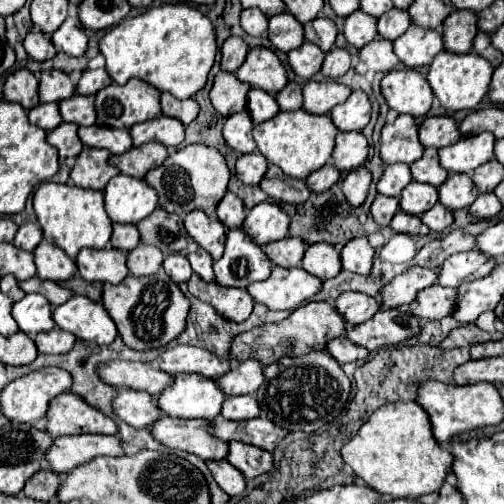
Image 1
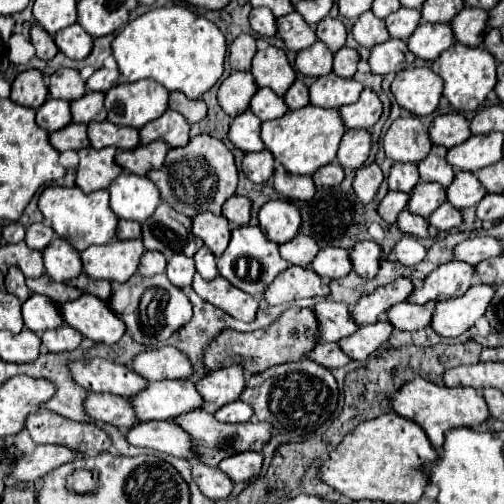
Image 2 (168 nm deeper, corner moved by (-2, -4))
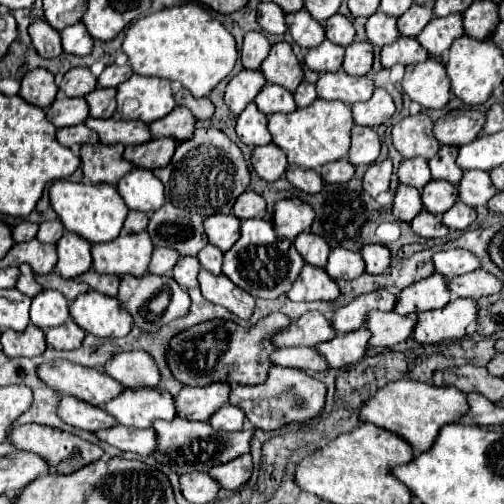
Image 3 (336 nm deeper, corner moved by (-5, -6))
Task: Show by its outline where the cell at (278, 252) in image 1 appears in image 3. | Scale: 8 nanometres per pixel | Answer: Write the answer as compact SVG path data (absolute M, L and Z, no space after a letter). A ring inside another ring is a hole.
M302 232L300 236L294 238L294 246L296 250L304 256L304 260L312 266L320 266L324 268L326 262L328 262L328 252L330 252L330 246L324 238L318 238L316 234L312 232Z

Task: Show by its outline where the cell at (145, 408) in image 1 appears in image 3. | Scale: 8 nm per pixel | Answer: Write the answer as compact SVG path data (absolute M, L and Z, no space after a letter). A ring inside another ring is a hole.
M62 396L58 402L58 416L62 422L66 422L72 428L80 430L102 430L114 426L114 418L110 418L104 410L96 406L86 406L86 402L78 402L78 398Z

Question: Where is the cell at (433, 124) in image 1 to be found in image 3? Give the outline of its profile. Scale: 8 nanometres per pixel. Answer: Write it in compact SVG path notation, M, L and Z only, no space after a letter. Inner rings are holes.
M470 108L452 110L434 124L434 136L438 138L440 144L462 146L478 138L478 134L484 128L484 122L486 116L478 110L470 110ZM454 112L466 112L466 114L454 114Z

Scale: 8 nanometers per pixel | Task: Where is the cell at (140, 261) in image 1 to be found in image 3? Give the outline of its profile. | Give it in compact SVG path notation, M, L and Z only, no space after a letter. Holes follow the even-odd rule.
M154 248L154 254L152 254L152 262L150 262L150 272L152 274L170 274L174 264L178 262L180 254L172 248Z

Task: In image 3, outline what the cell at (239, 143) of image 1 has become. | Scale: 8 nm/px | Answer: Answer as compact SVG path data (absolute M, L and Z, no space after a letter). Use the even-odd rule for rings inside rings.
M250 102L242 114L238 116L238 124L236 124L236 132L238 132L238 138L256 148L256 146L262 146L262 144L268 144L272 140L268 128L266 128L266 122L268 122L268 116L262 114L254 102Z

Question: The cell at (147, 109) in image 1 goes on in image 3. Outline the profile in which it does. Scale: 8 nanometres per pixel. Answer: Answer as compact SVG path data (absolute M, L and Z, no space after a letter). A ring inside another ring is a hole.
M134 74L118 88L116 118L142 120L146 124L166 116L176 108L176 100L166 78ZM134 102L134 106L130 104Z

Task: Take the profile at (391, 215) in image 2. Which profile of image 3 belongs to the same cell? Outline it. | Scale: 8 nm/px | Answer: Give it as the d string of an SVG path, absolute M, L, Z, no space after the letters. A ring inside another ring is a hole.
M400 184L398 190L396 190L396 198L394 198L394 216L398 220L404 220L404 222L410 222L416 214L420 214L420 210L424 208L422 200L420 200L420 192L412 186L406 186L406 184Z

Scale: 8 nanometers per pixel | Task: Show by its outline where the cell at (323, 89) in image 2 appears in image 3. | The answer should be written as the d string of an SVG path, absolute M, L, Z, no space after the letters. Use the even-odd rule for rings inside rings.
M344 70L324 72L316 82L318 96L322 100L342 100L348 104L364 102L374 92L374 82L366 76L350 76Z

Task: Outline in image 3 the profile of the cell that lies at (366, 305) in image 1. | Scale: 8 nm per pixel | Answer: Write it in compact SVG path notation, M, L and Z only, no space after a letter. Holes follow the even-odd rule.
M308 312L294 320L288 328L278 332L272 338L276 348L286 346L316 346L320 342L328 342L334 338L334 330L330 330L330 320L326 320L320 312Z

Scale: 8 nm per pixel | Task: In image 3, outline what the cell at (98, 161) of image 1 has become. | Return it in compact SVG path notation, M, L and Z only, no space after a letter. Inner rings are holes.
M84 144L80 150L84 176L92 184L116 186L118 180L134 168L122 154L124 144Z

